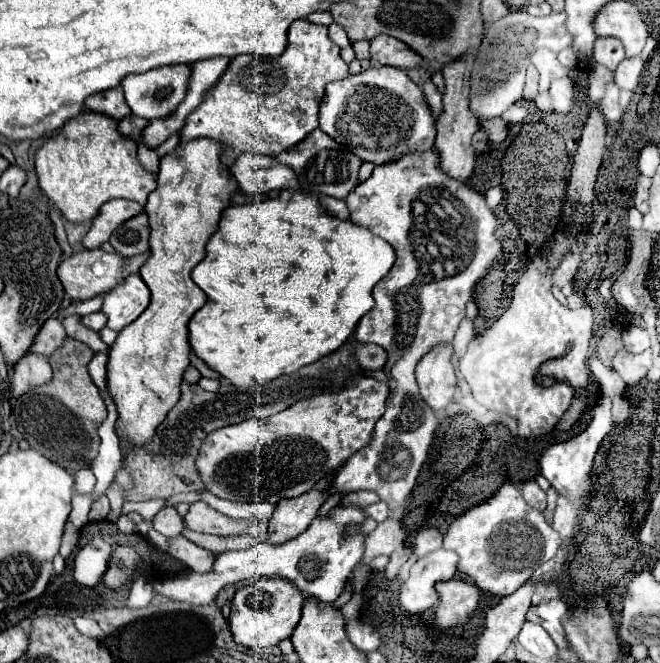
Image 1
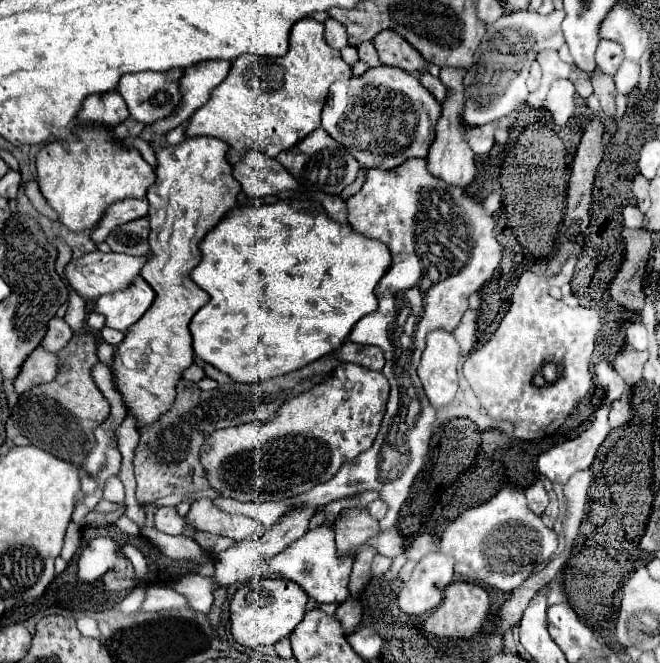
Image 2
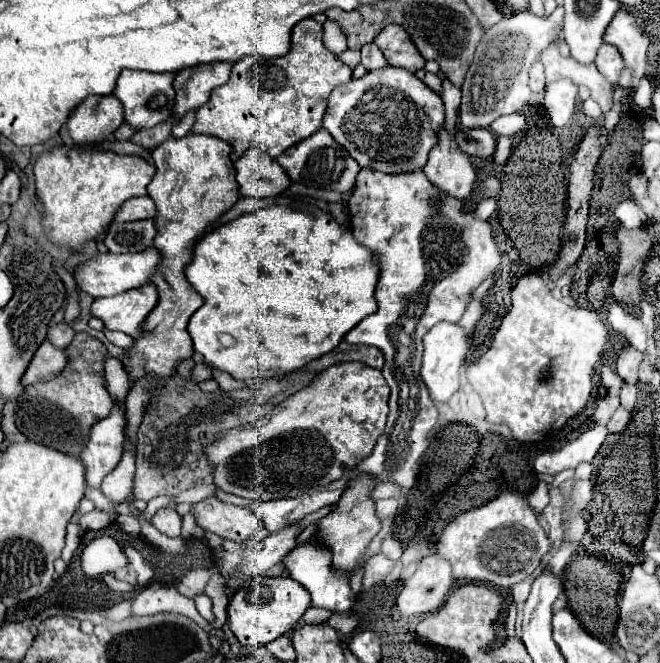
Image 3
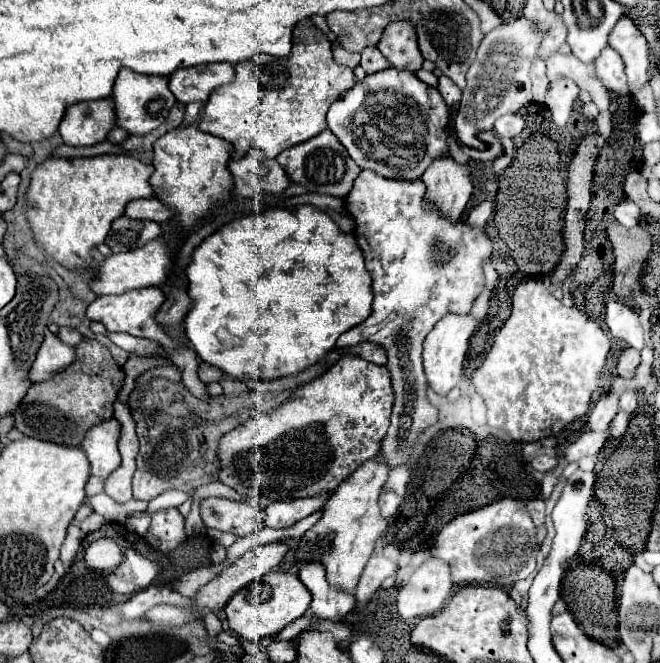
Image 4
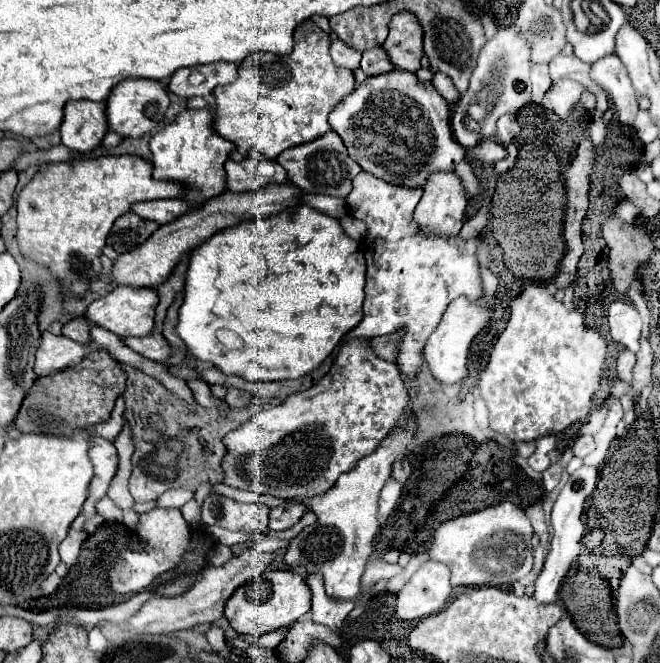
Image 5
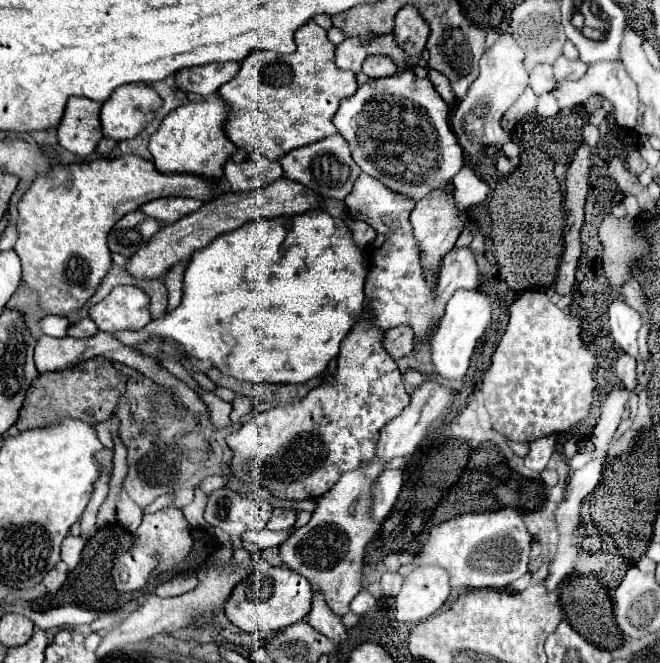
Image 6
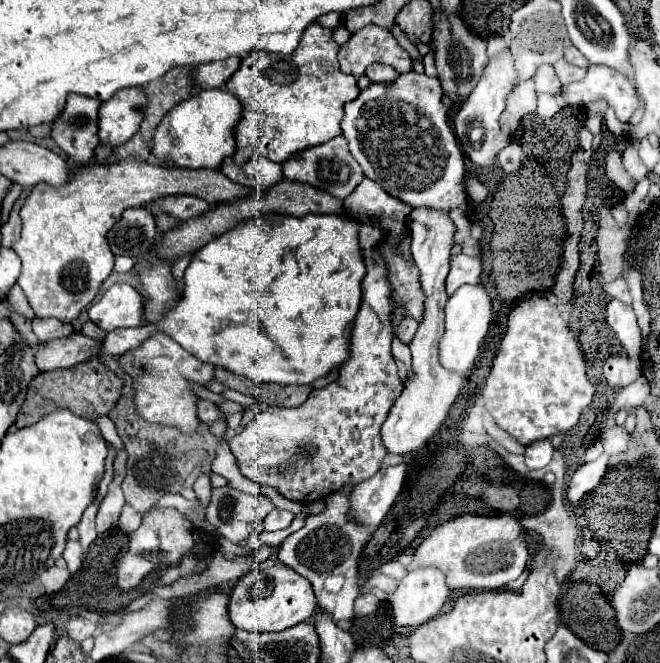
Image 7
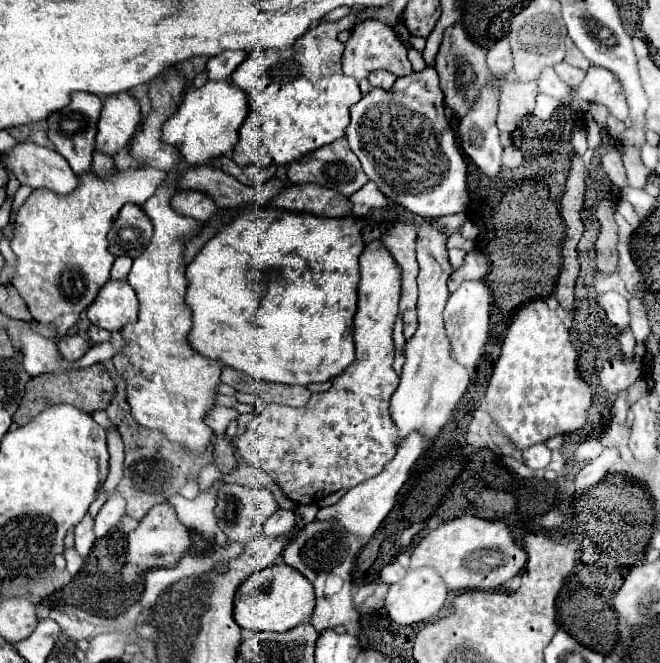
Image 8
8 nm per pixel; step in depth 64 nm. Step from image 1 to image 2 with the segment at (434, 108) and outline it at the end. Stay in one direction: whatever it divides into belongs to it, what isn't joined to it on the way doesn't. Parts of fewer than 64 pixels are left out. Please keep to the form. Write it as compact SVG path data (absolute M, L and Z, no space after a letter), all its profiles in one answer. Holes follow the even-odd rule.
M420 74L420 84L438 100L438 104L442 104L444 102L444 98L446 98L446 88L444 88L444 84L438 80L438 78L434 78L432 74Z

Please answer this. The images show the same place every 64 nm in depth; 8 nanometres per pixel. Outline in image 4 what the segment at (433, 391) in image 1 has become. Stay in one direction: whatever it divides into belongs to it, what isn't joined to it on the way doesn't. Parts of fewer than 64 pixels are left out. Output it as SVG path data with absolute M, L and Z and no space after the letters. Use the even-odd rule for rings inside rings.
M448 314L426 336L426 340L424 340L424 374L426 374L426 380L428 380L430 388L436 394L446 396L460 382L466 352L468 352L468 344L470 344L470 336L474 334L476 328L478 328L478 322L472 316L468 316L468 314L464 314L464 316Z

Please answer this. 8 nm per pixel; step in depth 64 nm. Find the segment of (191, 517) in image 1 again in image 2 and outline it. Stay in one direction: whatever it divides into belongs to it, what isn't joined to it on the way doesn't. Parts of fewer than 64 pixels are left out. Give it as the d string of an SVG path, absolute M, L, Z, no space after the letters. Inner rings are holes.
M208 498L192 502L190 512L186 514L186 522L194 526L196 530L218 534L218 536L228 536L234 540L246 540L260 528L260 524L254 518L226 514L218 510Z

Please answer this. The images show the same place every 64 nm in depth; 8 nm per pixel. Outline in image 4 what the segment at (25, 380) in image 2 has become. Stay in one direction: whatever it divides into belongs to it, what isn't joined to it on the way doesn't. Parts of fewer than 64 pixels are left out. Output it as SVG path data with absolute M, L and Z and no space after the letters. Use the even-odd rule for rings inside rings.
M46 332L44 342L30 368L30 380L32 382L48 380L50 376L62 372L62 368L70 366L70 362L74 362L74 348L60 342L52 332Z

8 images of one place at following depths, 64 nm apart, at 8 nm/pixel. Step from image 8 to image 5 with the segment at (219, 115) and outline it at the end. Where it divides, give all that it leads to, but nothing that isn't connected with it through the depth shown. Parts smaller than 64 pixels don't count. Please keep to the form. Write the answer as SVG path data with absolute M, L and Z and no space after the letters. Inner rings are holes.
M210 108L204 110L184 110L178 118L168 124L162 132L158 132L150 140L150 150L154 154L154 178L156 180L174 180L182 184L186 190L182 192L180 200L188 202L192 208L202 206L206 200L218 196L226 190L226 172L224 162L228 160L230 150L234 148L228 140L220 138L212 126L212 112Z

